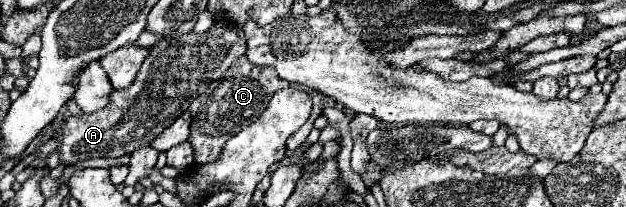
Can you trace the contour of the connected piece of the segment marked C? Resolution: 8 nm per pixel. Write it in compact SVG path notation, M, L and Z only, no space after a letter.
M240 56L224 72L224 76L220 80L212 82L208 86L208 90L202 96L198 96L196 100L192 100L192 104L190 104L192 126L190 126L188 142L194 148L196 164L208 164L208 162L218 160L230 134L236 134L236 132L240 132L242 126L254 122L258 118L258 114L266 108L272 94L284 86L292 86L292 82L282 80L274 72L274 68L254 66L252 62L248 62L246 56Z

